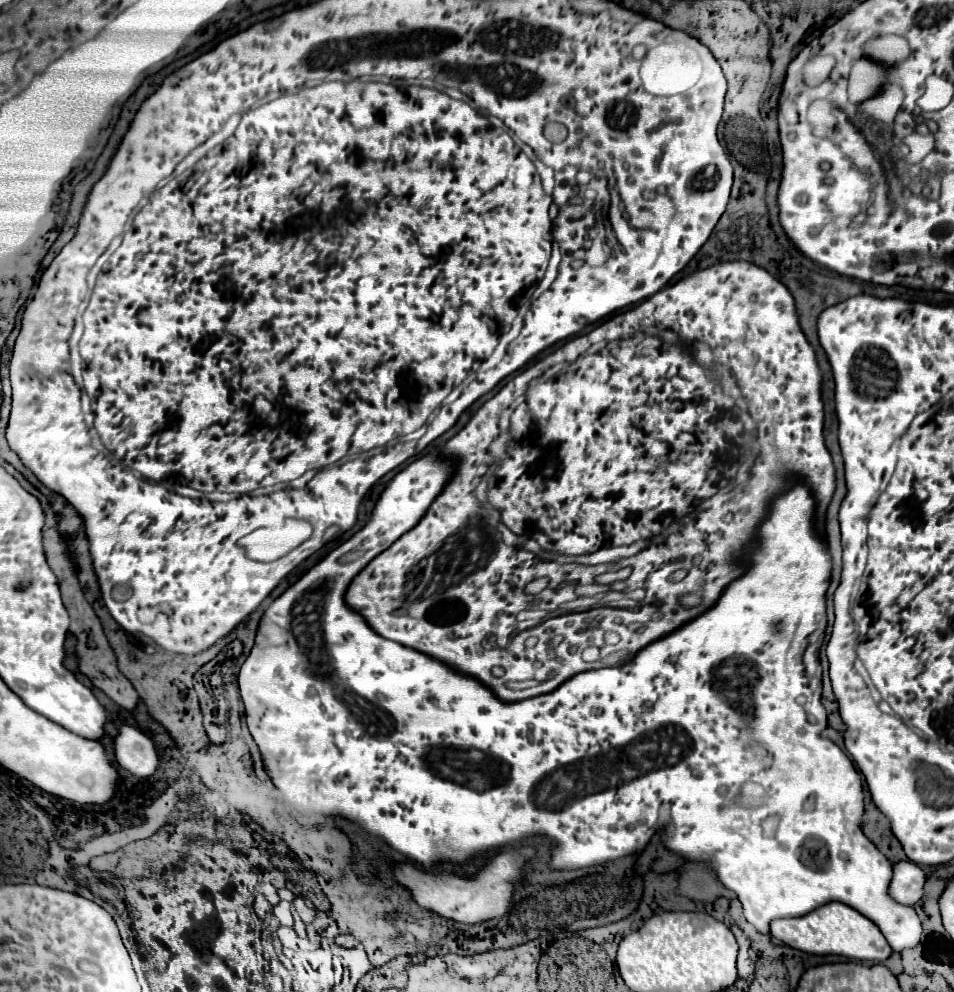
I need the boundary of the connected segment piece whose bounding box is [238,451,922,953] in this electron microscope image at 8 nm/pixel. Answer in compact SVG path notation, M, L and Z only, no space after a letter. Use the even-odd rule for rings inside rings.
M438 451L428 453L422 459L398 471L386 485L386 489L380 493L368 523L340 547L330 551L294 585L290 585L278 599L274 599L274 603L264 613L264 621L272 621L284 635L284 641L270 643L270 629L258 629L256 645L252 647L248 659L240 667L238 685L246 707L246 723L254 741L260 747L264 767L278 791L282 793L282 797L292 805L292 809L298 811L298 815L306 817L346 817L362 825L368 833L384 839L392 849L396 849L410 861L416 861L424 867L430 867L438 861L464 863L468 857L480 855L482 851L500 849L514 841L524 841L528 837L546 837L552 843L550 865L554 869L574 871L604 861L614 861L630 853L640 853L655 835L662 835L662 842L670 851L676 851L678 855L684 855L692 861L710 863L724 887L732 889L738 895L744 907L744 917L760 933L768 933L770 921L778 917L802 917L826 903L838 901L872 919L872 923L876 923L876 927L890 943L892 951L900 953L904 949L916 947L916 943L920 943L922 937L922 921L918 919L914 907L902 905L890 897L888 885L892 881L892 863L884 857L884 853L876 849L876 845L860 829L864 813L862 779L848 755L830 739L822 739L822 731L826 729L826 709L822 705L819 648L822 646L827 626L824 593L830 583L832 559L828 551L828 541L820 535L820 531L816 531L816 525L812 523L814 503L808 495L808 489L794 487L792 491L786 491L784 495L772 501L770 515L764 521L764 527L760 527L758 531L758 551L752 551L754 555L752 567L748 567L748 575L736 579L736 583L732 583L724 591L720 603L716 603L716 607L710 607L704 615L700 615L700 619L694 619L692 623L688 623L688 627L680 627L680 631L652 643L652 647L644 647L644 651L640 651L640 655L632 659L630 671L622 671L620 667L586 671L568 679L548 695L540 695L536 699L526 699L520 703L500 703L500 699L496 699L496 695L492 695L488 687L482 687L480 681L468 679L466 675L452 671L448 665L420 651L412 651L394 641L386 641L384 637L374 633L368 627L368 623L344 603L344 593L350 581L376 555L380 555L386 547L390 547L398 537L402 537L420 521L424 511L428 511L430 503L452 477L452 471L454 463L442 459ZM646 703L650 705L650 713L644 711ZM744 783L762 785L762 805L740 807L736 803L736 795Z

